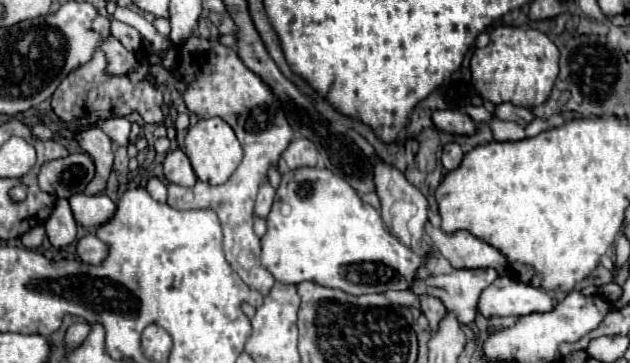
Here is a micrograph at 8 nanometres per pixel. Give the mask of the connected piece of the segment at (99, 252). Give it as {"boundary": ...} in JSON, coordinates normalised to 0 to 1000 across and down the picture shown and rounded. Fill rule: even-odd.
{"boundary":[[[152,645],[130,650],[121,672],[121,694],[124,694],[127,716],[137,722],[137,727],[159,727],[171,700],[168,672],[162,661],[156,661]]]}

